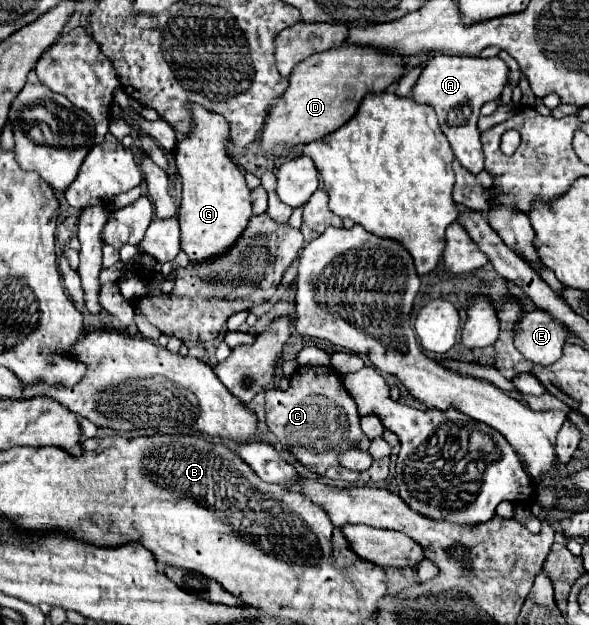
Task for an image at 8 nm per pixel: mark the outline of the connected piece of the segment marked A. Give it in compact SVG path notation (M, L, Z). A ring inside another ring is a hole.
M435 54L427 60L419 80L413 86L413 100L419 104L433 106L441 132L447 136L457 160L473 174L483 170L483 150L477 130L479 110L489 100L499 100L509 70L501 58L479 58L479 56L449 56Z

